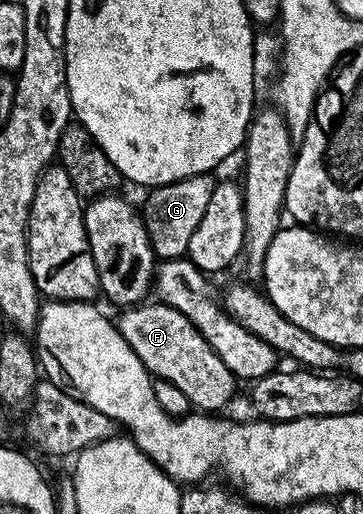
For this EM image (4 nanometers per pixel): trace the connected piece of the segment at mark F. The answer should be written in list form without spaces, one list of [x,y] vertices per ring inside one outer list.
[[[159,300],[129,306],[119,311],[120,335],[134,348],[134,356],[142,362],[153,378],[170,380],[186,395],[189,407],[200,412],[220,412],[236,394],[238,379],[222,364],[218,352],[206,344],[202,332],[174,308]]]

